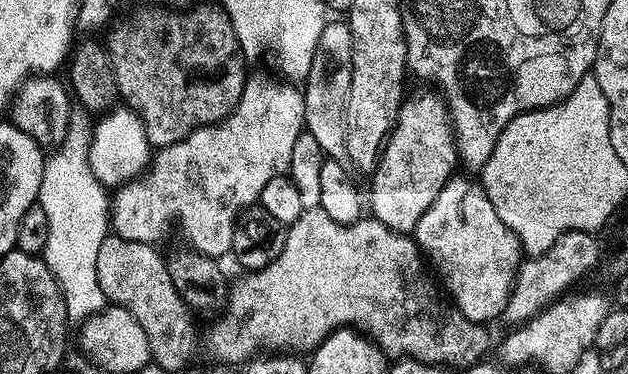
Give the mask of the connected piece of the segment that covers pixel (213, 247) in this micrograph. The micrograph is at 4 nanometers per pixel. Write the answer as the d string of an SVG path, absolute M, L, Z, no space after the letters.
M248 74L241 101L237 101L226 119L208 127L198 127L181 141L158 148L146 170L138 177L127 180L114 192L109 203L110 230L123 239L155 245L176 219L183 226L184 233L191 235L190 246L194 250L212 257L226 256L231 250L235 219L239 212L258 200L261 189L265 189L269 180L288 174L293 145L305 131L303 92L294 82L279 79L271 75Z

